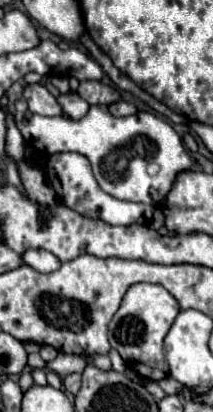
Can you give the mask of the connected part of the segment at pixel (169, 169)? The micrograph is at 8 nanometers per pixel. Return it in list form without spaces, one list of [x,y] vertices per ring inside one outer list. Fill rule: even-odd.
[[[18,100],[16,102],[16,126],[22,132],[26,144],[30,144],[32,148],[44,152],[44,154],[56,154],[56,152],[80,152],[84,154],[94,170],[94,176],[100,184],[100,188],[118,198],[118,200],[130,200],[130,202],[142,202],[142,204],[150,204],[150,206],[162,206],[166,194],[172,190],[174,180],[180,172],[192,170],[194,168],[194,158],[188,154],[188,150],[182,144],[182,138],[176,134],[176,130],[160,120],[158,116],[150,114],[150,112],[138,112],[134,116],[126,116],[126,118],[116,118],[108,112],[108,106],[90,106],[88,114],[82,120],[70,120],[66,116],[40,116],[40,114],[32,114],[28,110],[26,100]],[[154,162],[158,166],[158,172],[154,176],[148,174],[148,164]]]

